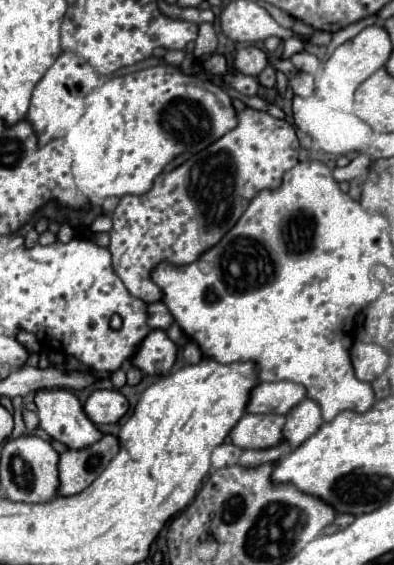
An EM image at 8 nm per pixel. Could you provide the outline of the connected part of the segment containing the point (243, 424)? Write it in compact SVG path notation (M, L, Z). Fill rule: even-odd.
M245 413L231 429L231 441L241 449L267 449L281 441L283 415L255 415Z

